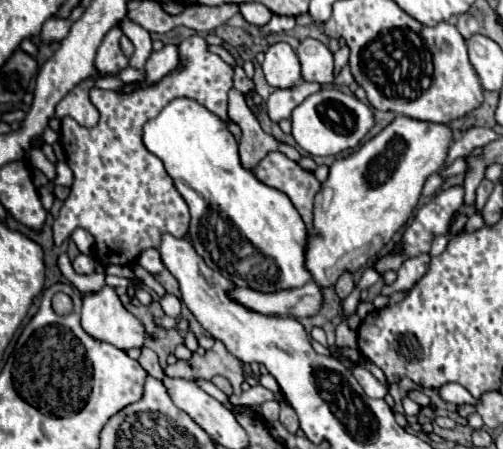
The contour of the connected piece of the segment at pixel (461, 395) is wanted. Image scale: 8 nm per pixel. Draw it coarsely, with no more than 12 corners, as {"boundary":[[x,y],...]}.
{"boundary":[[454,385],[448,393],[442,387],[444,399],[456,405],[476,405],[479,398],[472,397],[462,385]]}

